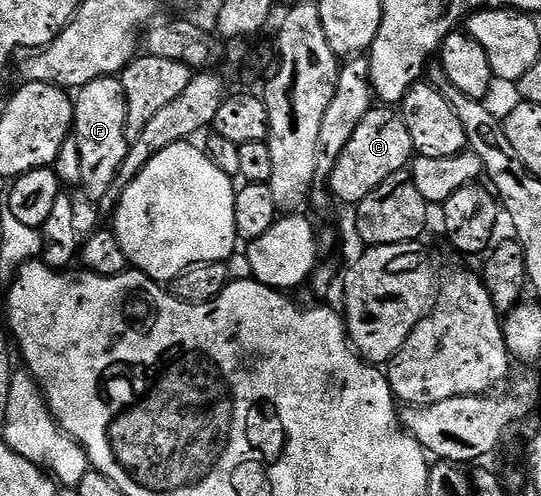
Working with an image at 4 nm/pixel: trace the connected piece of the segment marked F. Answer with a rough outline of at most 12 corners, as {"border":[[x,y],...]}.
{"border":[[117,76],[77,90],[80,193],[101,203],[128,155]]}

